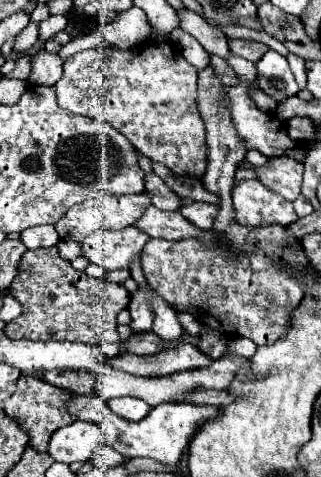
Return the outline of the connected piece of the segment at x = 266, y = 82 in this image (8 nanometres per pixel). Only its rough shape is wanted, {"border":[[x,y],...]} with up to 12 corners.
{"border":[[264,53],[258,85],[276,103],[300,89],[286,57]]}

